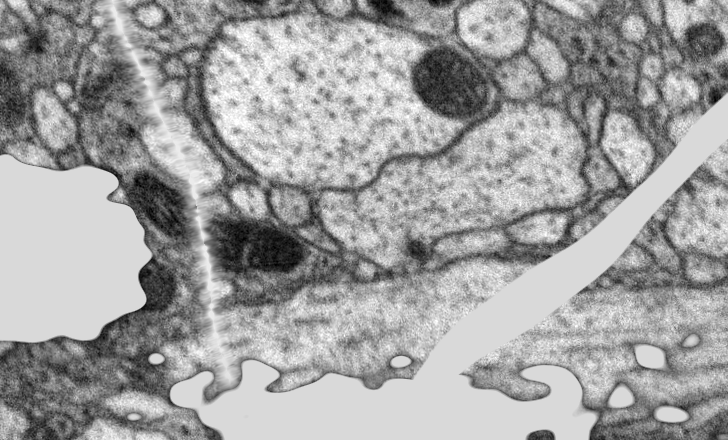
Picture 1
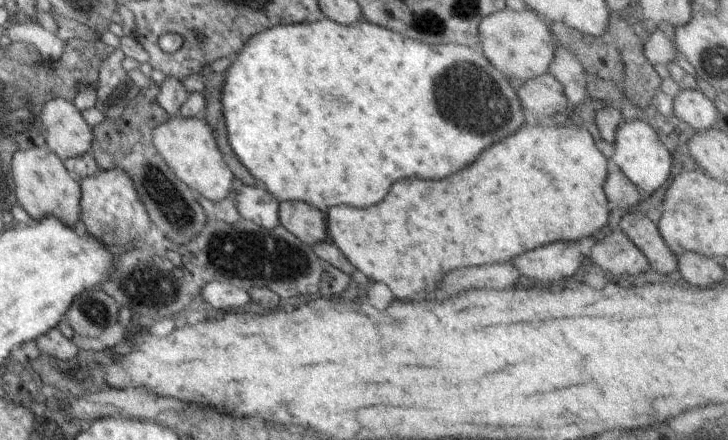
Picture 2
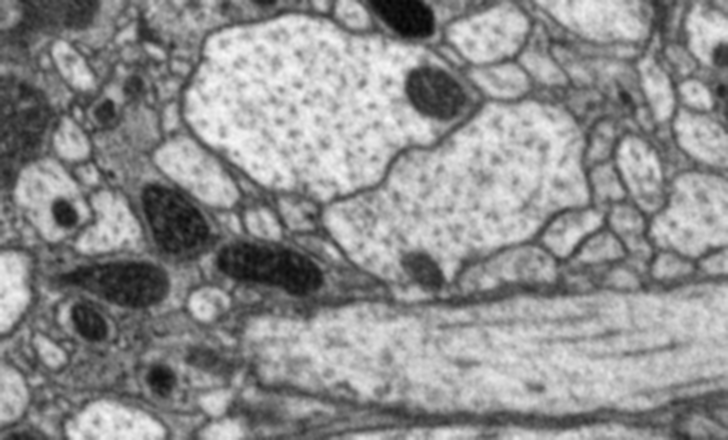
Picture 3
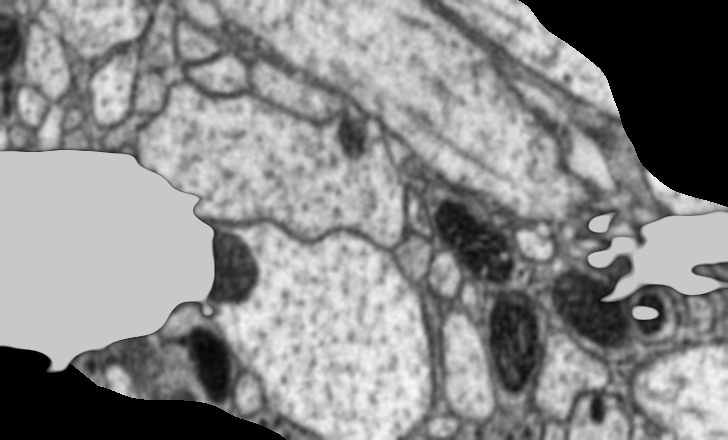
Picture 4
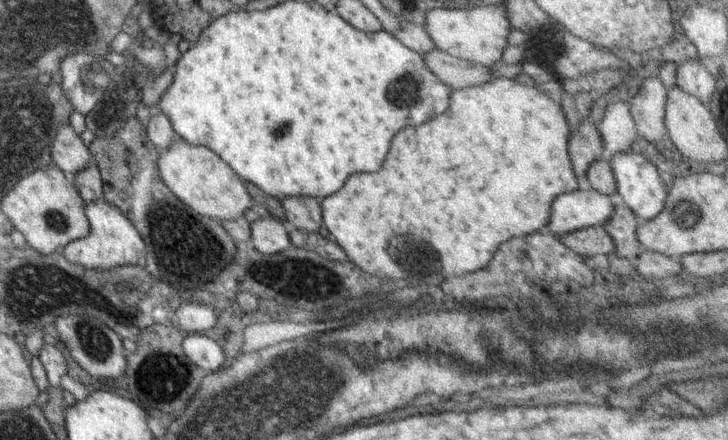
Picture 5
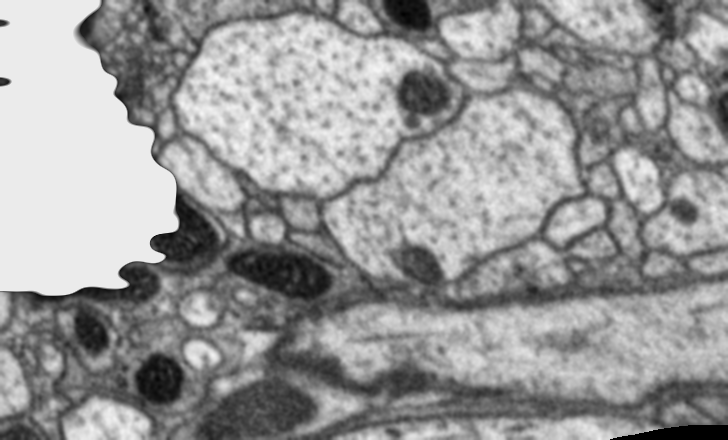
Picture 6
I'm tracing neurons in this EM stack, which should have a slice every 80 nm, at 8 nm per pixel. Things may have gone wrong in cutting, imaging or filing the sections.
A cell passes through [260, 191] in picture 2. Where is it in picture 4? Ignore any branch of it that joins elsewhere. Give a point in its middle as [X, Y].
[444, 273]

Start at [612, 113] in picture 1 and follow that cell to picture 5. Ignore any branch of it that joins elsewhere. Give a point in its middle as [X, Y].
[640, 186]

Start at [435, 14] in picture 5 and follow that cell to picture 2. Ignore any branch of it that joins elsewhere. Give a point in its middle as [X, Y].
[518, 44]

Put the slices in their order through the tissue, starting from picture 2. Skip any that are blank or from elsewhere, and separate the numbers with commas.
2, 1, 4, 3, 6, 5

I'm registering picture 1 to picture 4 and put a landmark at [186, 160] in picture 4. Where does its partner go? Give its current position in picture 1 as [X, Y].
[527, 142]

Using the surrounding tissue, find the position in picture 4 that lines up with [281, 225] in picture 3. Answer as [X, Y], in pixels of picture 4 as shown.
[432, 256]

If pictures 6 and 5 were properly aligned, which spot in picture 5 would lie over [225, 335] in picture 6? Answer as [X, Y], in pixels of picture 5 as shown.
[226, 336]

